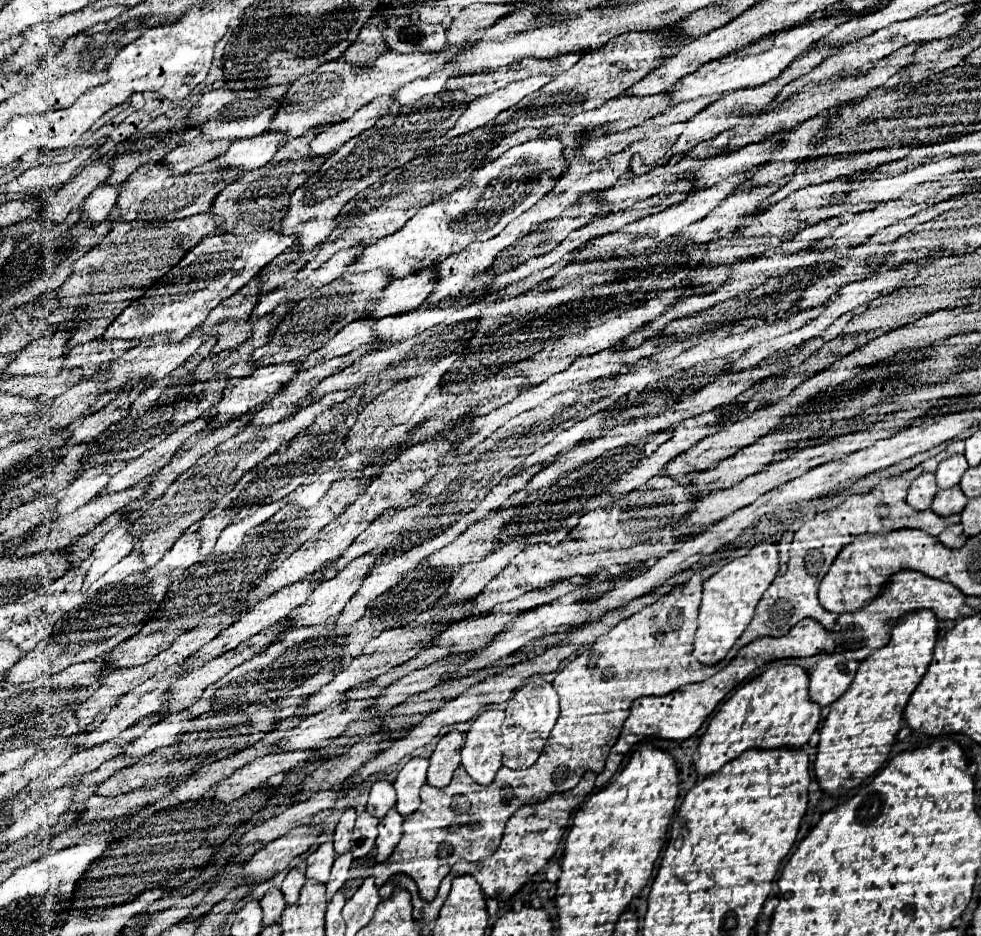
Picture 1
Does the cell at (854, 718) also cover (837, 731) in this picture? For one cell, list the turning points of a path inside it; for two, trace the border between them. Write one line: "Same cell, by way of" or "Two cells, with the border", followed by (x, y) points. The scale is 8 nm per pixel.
Same cell, by way of (848, 729)

